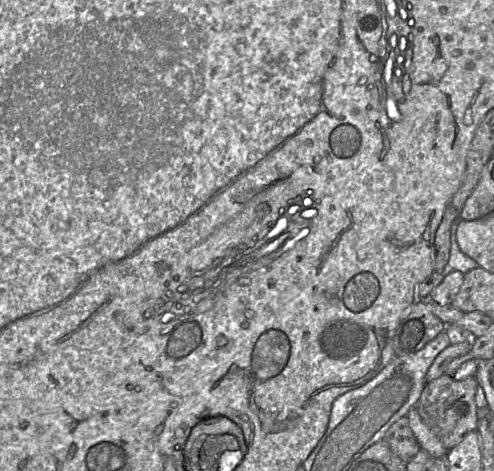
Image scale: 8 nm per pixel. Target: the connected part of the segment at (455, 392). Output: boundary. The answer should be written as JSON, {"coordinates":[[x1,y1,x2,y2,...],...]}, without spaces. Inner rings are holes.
{"coordinates":[[444,373,428,382,421,393,416,404,417,410,425,424,448,450,460,443,467,433,478,427,478,408,475,403,478,386,476,375,456,380]]}

